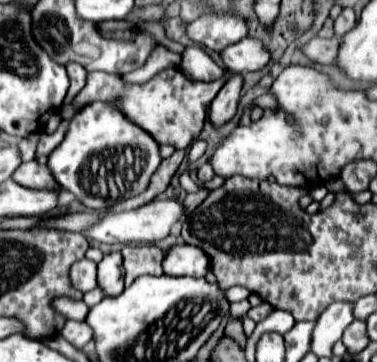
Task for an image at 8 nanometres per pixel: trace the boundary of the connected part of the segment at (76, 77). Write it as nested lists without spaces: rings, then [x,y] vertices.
[[[67,63],[67,73],[69,73],[69,79],[71,79],[71,87],[69,87],[69,93],[67,93],[67,99],[65,103],[71,103],[71,99],[81,91],[81,87],[85,85],[85,67],[79,67],[77,63]]]

